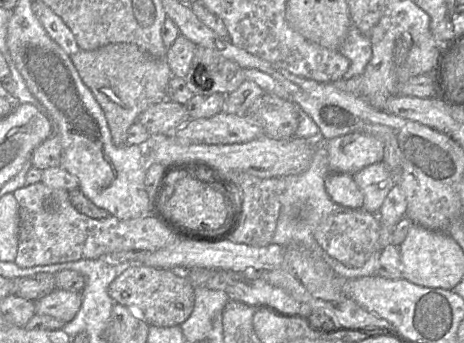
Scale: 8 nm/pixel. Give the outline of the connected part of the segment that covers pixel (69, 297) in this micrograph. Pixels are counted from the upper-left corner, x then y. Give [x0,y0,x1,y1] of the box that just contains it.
[35,288,82,323]

